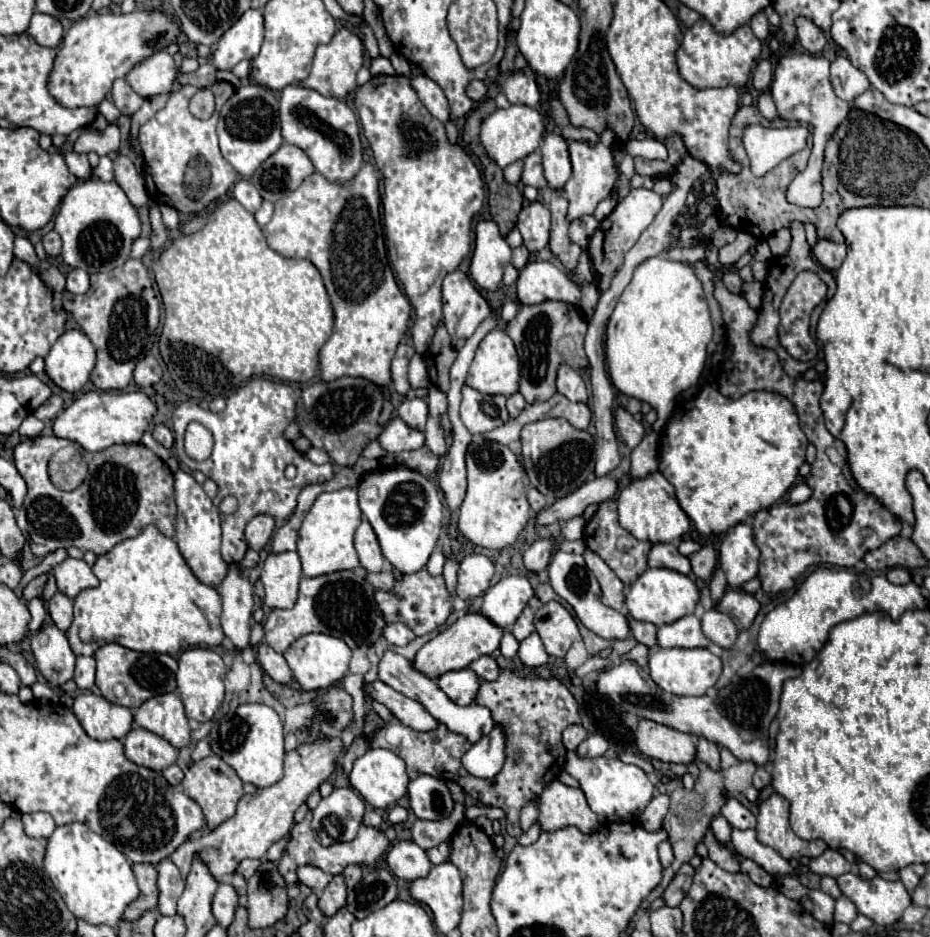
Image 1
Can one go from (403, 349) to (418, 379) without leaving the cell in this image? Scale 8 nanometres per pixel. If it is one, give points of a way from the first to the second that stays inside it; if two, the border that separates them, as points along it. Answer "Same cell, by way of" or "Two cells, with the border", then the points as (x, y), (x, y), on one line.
Two cells, with the border (412, 390), (408, 378), (408, 366), (411, 362), (411, 359), (416, 354)

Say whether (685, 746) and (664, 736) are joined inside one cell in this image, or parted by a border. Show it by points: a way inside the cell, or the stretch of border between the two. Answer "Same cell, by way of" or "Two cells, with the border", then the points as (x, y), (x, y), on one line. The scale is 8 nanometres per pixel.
Same cell, by way of (674, 741)

